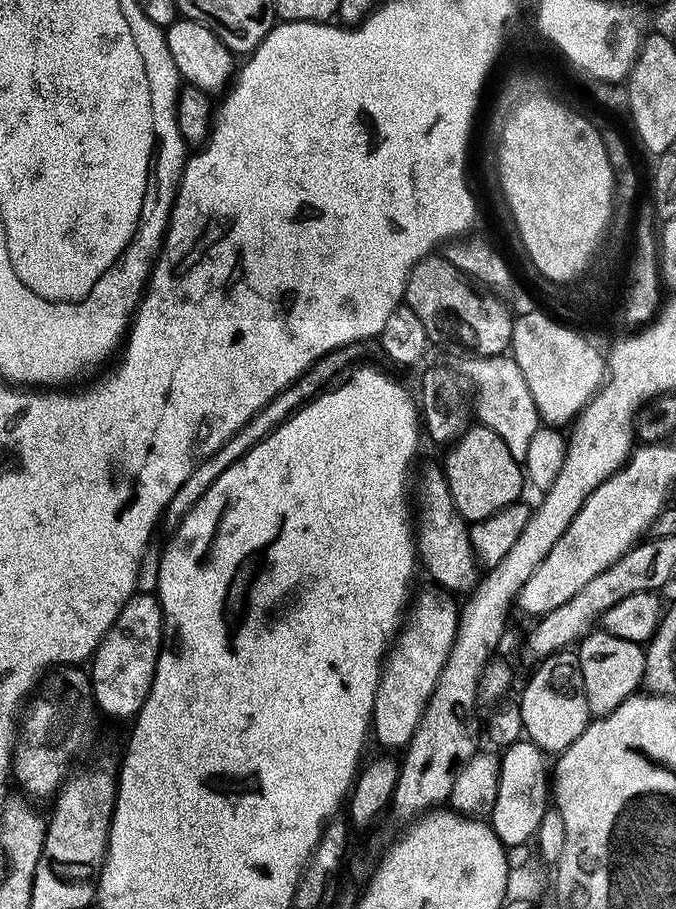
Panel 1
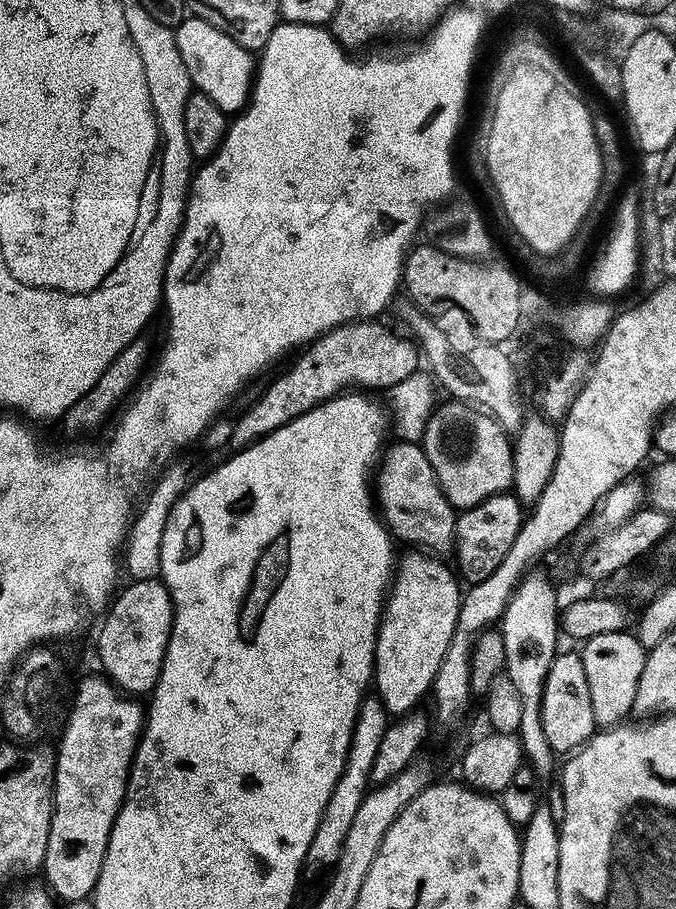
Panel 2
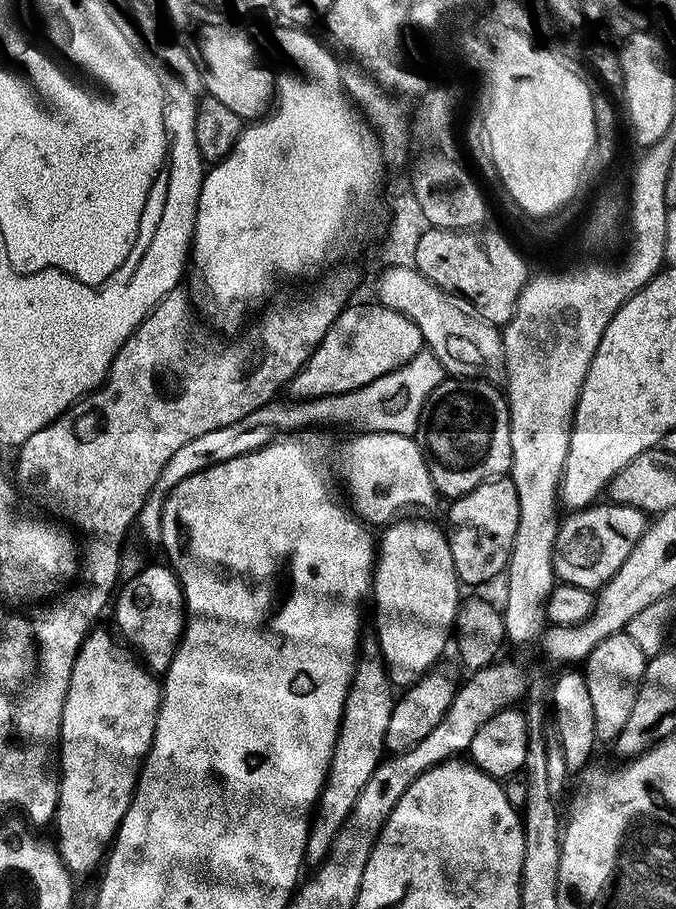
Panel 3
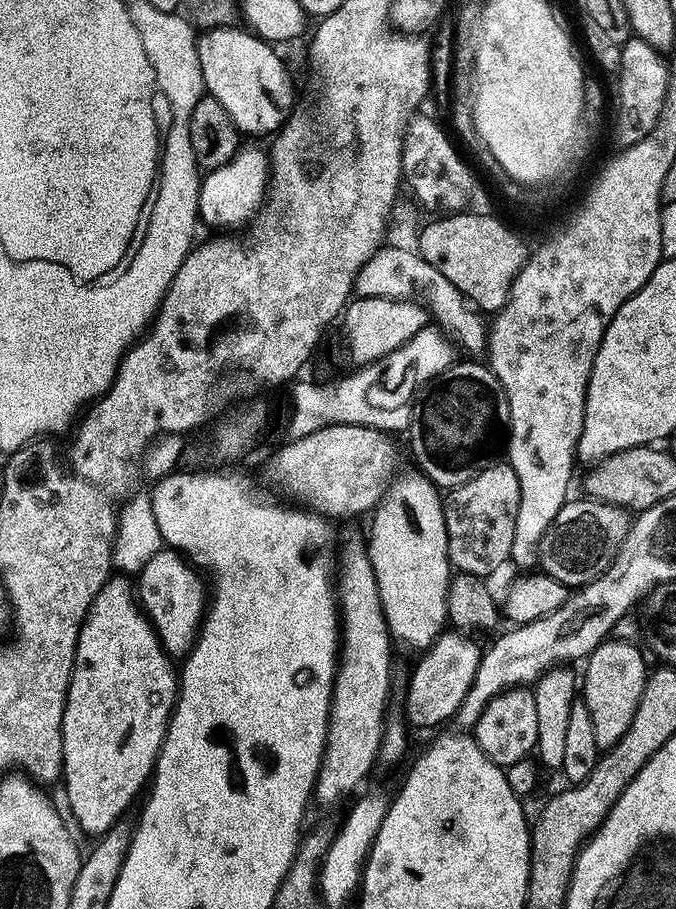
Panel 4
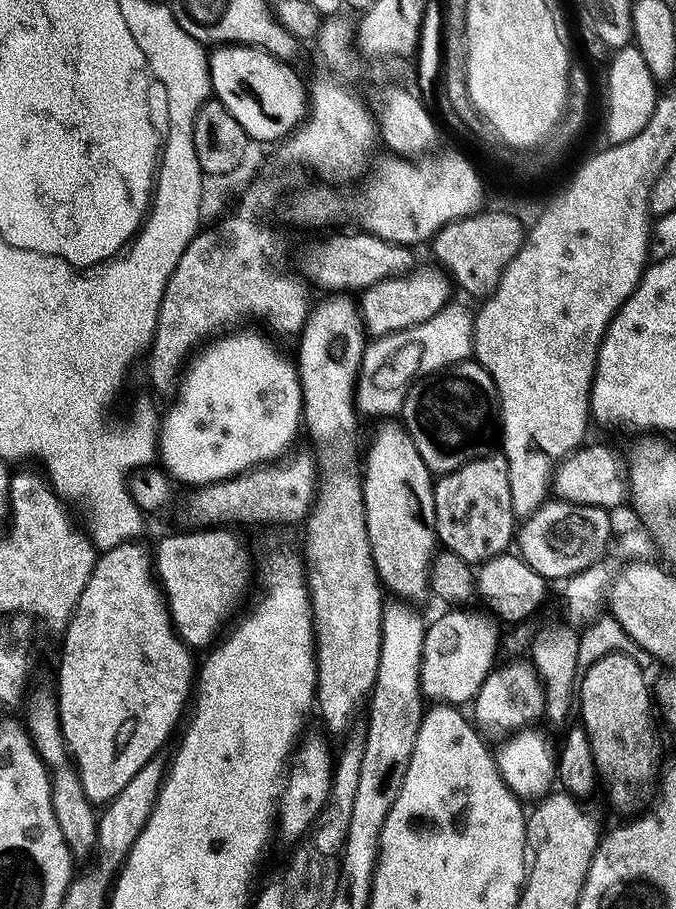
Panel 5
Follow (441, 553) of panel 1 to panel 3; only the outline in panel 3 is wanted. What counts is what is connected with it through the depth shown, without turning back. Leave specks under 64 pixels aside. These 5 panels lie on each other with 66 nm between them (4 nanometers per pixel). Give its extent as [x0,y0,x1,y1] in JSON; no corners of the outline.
[344,432,438,526]

